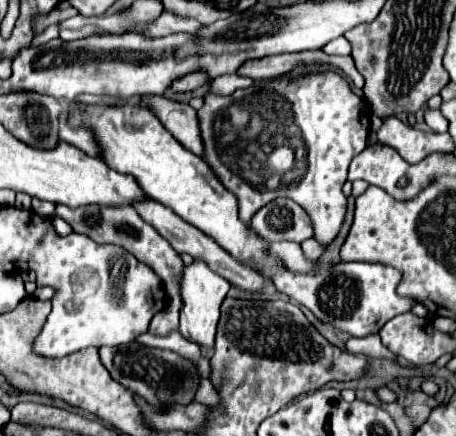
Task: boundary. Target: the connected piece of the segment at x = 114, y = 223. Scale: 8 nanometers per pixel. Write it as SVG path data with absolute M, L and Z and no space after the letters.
M57 206L57 216L61 216L73 232L89 236L97 244L119 244L127 252L131 252L137 260L151 266L161 280L173 278L177 270L181 270L183 262L179 254L173 250L173 246L135 210L117 210L117 208L105 208L105 206L81 206L81 210L69 210L69 206Z

